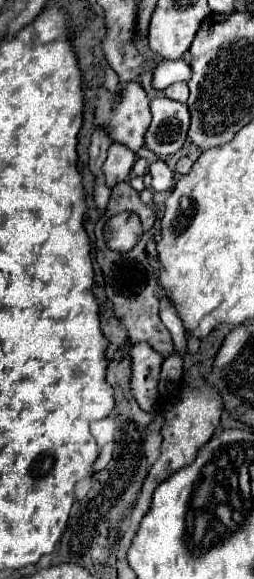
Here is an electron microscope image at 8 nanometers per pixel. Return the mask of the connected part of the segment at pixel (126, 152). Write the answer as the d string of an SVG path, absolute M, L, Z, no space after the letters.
M111 145L109 157L103 163L107 187L113 189L117 183L125 181L133 169L133 163L135 163L135 153L131 149L127 149L125 145Z

